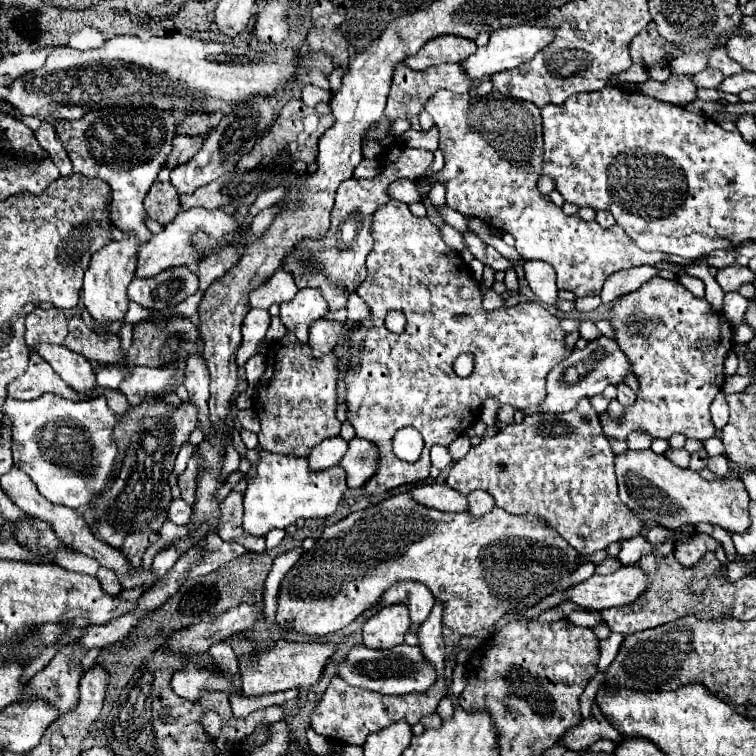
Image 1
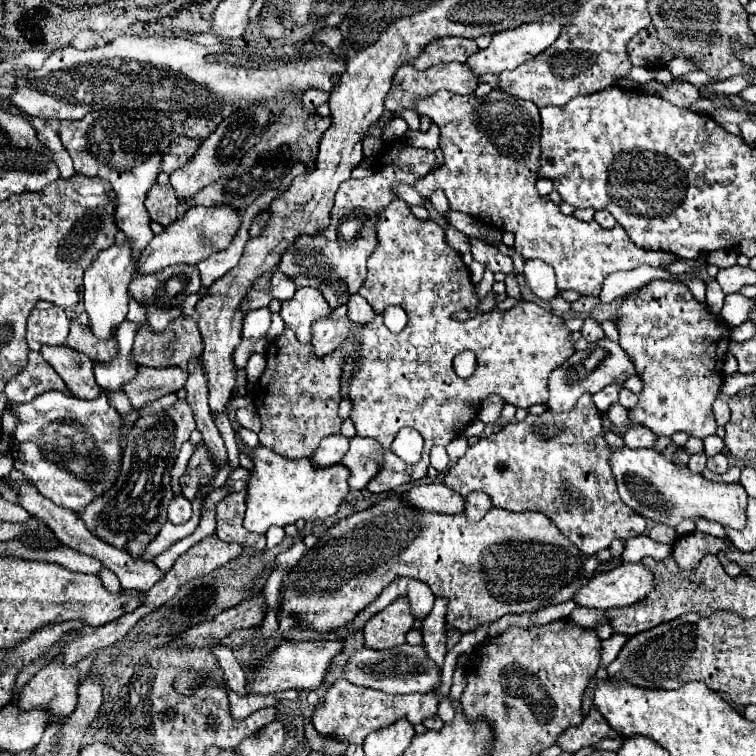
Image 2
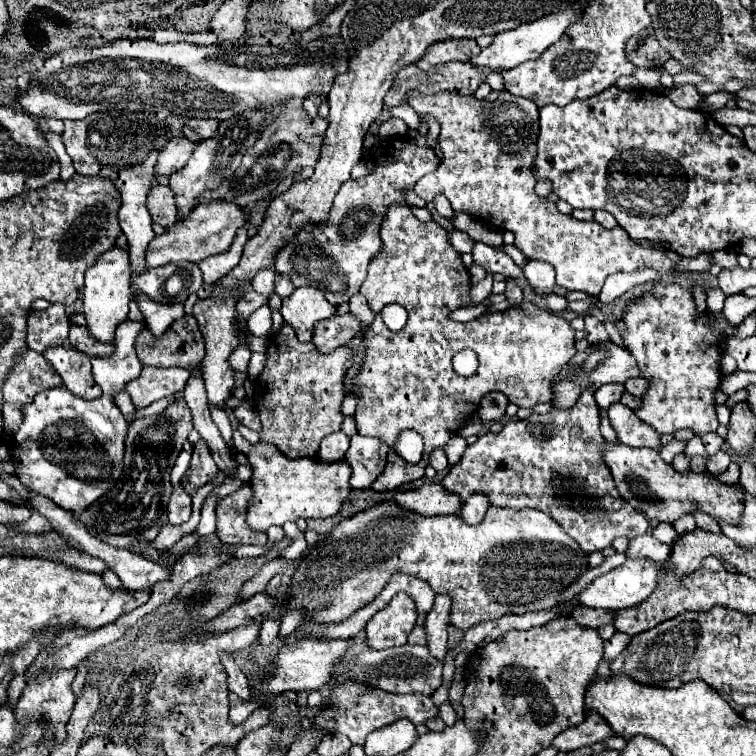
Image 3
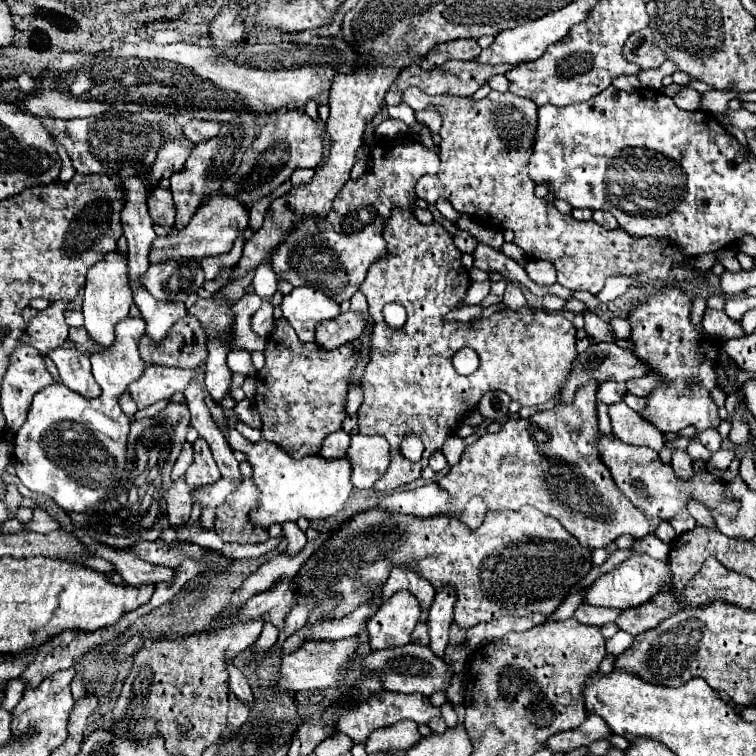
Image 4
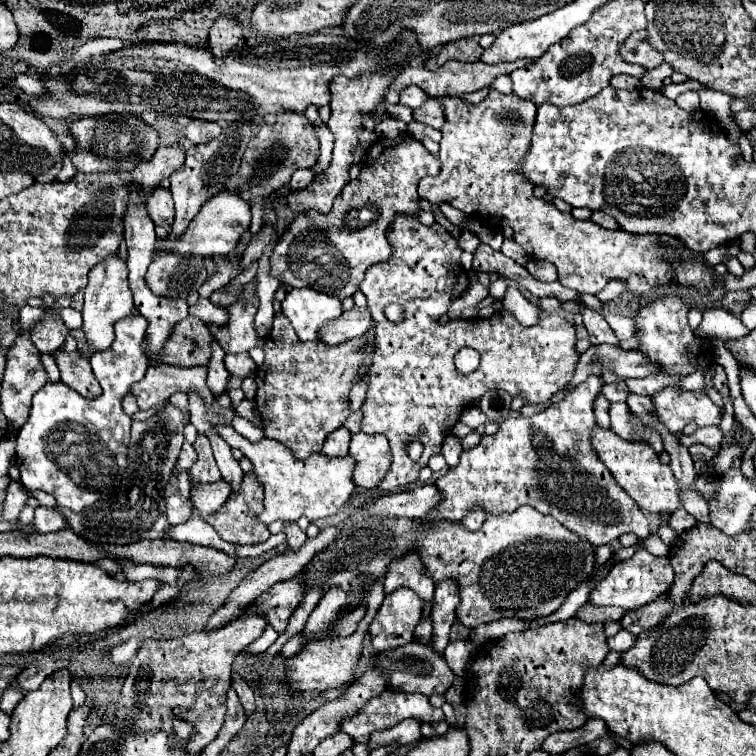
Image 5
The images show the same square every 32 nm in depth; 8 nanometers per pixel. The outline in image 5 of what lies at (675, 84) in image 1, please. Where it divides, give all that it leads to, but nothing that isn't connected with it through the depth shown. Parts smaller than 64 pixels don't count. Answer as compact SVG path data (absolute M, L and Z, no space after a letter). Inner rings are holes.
M692 90L680 94L680 96L676 98L676 104L682 106L684 110L698 110L698 108L700 108L700 104L698 104L698 94L692 92Z

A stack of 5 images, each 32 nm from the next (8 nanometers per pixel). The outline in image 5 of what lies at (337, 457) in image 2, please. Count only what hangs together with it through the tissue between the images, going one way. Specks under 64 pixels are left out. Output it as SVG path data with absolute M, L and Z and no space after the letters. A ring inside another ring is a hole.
M338 428L336 432L332 432L332 436L328 436L328 440L324 442L322 452L326 456L346 456L348 448L350 448L350 430L348 428Z

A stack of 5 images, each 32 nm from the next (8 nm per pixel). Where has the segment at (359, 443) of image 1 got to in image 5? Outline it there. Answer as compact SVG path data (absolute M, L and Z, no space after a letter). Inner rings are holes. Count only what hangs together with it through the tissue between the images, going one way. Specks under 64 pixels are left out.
M358 432L352 436L350 454L356 460L354 482L360 488L372 490L380 484L392 464L392 455L386 436Z

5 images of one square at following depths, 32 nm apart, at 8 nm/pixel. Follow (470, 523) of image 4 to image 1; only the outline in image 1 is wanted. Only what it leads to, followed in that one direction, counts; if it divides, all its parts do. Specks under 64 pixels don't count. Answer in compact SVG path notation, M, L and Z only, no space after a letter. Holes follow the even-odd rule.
M474 490L468 494L468 514L472 518L480 518L484 516L486 512L490 512L494 508L494 498L486 492L480 492L480 490Z

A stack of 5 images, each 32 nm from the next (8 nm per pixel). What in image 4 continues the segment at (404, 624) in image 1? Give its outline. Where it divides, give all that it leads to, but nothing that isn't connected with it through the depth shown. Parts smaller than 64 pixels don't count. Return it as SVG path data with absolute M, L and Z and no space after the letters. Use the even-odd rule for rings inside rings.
M396 592L390 596L368 622L370 646L386 650L410 642L412 630L420 620L420 604L410 592Z

